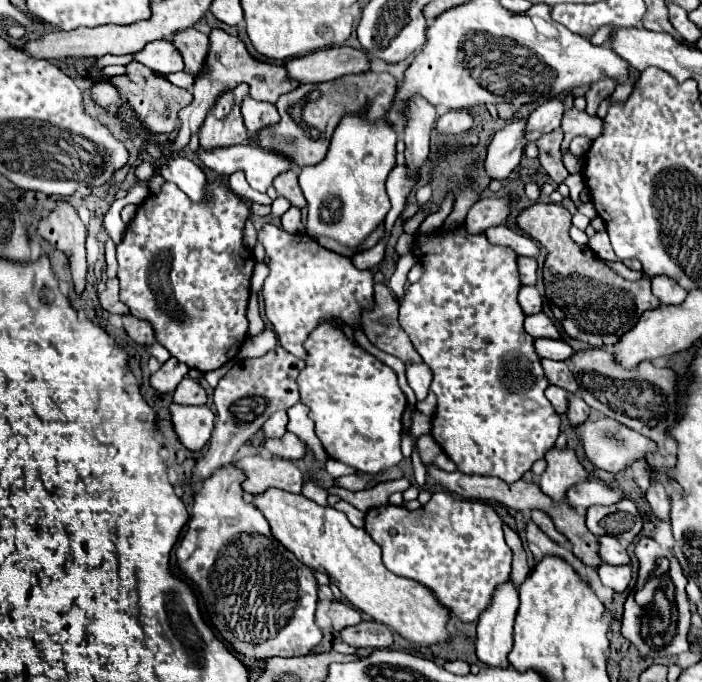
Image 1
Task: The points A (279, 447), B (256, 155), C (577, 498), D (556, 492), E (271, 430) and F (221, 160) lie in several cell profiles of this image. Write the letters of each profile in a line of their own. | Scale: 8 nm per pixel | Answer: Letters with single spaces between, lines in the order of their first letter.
A
B F
C
D
E

